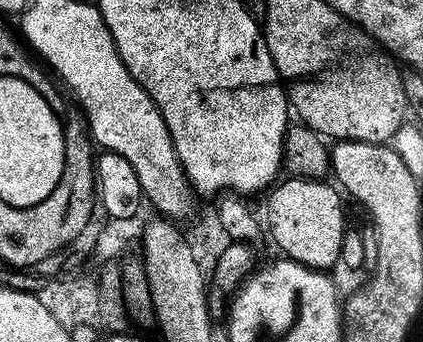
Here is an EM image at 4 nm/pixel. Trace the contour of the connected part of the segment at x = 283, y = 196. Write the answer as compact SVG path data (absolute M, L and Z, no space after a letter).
M289 177L283 181L274 184L268 194L267 233L273 236L274 243L285 252L282 254L288 260L298 261L308 269L332 270L332 265L341 260L347 230L345 209L341 206L342 194L328 180L308 181L302 177Z

